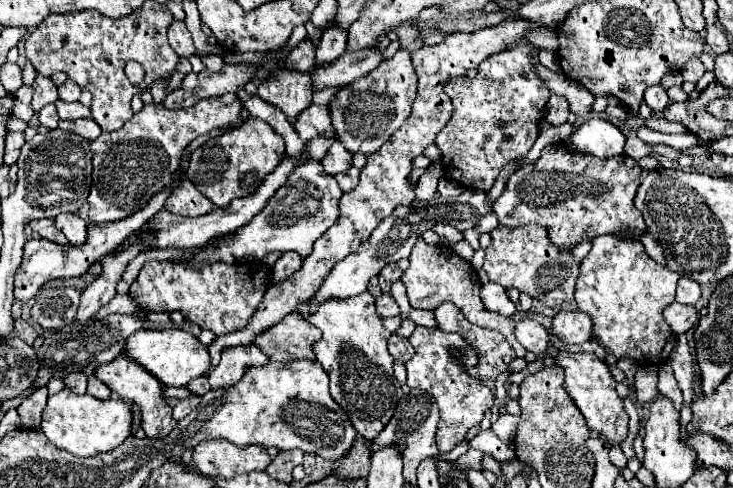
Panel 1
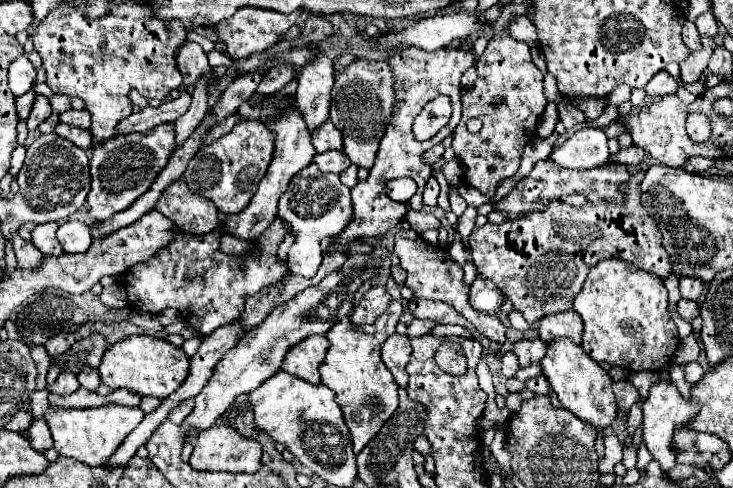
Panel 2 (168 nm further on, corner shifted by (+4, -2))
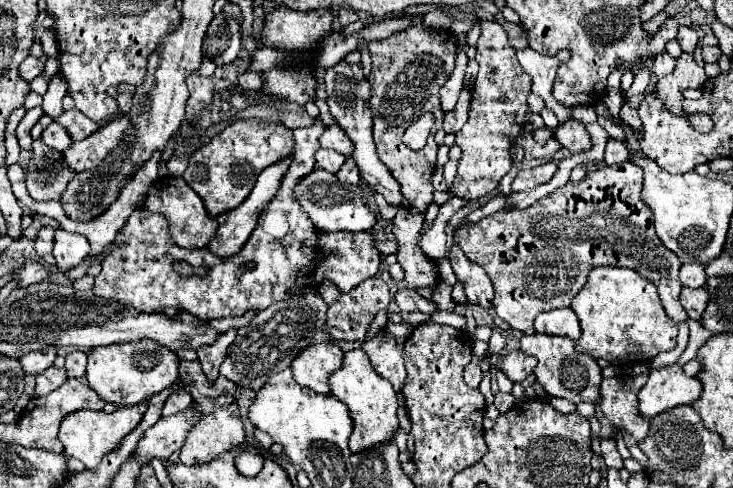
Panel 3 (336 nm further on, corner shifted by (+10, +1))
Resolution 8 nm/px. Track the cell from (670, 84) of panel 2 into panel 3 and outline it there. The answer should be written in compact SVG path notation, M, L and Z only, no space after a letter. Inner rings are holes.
M666 50L656 54L654 62L652 62L652 72L656 78L662 78L662 76L668 76L676 66L676 58L672 58Z

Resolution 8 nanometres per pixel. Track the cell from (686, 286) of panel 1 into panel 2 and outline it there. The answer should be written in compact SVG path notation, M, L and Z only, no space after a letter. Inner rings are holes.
M680 277L680 297L682 299L698 301L702 295L702 287L704 287L704 283L696 277Z

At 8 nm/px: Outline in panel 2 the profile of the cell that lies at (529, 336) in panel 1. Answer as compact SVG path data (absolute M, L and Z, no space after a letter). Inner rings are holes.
M540 337L538 339L520 339L514 343L512 351L518 355L518 363L522 367L526 367L534 361L540 361L546 355L546 347L548 347L548 343L542 341Z

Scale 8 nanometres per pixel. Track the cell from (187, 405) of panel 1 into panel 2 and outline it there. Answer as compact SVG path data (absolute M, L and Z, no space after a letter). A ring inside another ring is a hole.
M186 399L186 401L182 401L182 403L168 415L168 419L170 419L172 423L180 425L180 423L190 415L192 409L194 409L194 399Z

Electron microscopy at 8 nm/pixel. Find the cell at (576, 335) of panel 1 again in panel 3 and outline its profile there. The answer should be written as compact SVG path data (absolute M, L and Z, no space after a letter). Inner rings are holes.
M572 308L550 310L536 316L534 330L538 334L558 334L558 336L568 336L572 340L580 338L580 324Z

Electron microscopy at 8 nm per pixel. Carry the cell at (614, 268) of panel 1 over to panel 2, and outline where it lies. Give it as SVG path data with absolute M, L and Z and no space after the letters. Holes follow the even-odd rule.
M602 259L598 261L582 287L582 291L574 299L574 311L584 321L584 335L582 347L594 361L606 361L610 365L620 365L628 371L660 371L662 367L670 365L672 355L680 343L676 323L670 317L668 309L668 291L664 281L648 271L626 263L624 259Z

